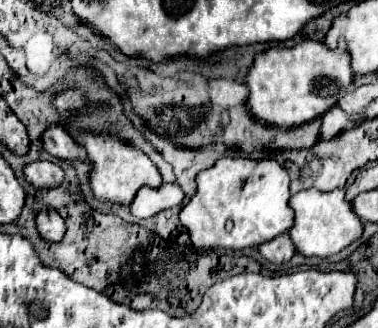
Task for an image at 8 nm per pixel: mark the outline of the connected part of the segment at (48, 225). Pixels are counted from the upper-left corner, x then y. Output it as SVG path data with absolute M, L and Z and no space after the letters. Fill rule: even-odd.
M44 207L40 213L38 213L38 231L40 235L46 239L46 241L60 241L66 233L66 223L62 219L62 215L54 209L54 207Z

